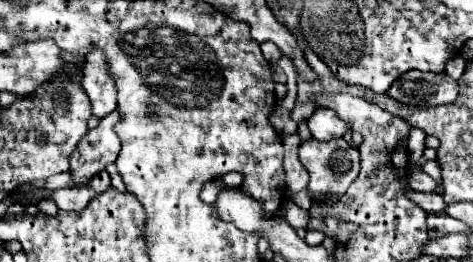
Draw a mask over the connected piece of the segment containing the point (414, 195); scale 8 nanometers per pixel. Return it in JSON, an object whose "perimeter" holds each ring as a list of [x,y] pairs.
{"perimeter":[[[408,187],[408,197],[410,201],[416,201],[416,205],[420,205],[426,213],[444,213],[444,199],[436,193],[418,193],[414,189]]]}

